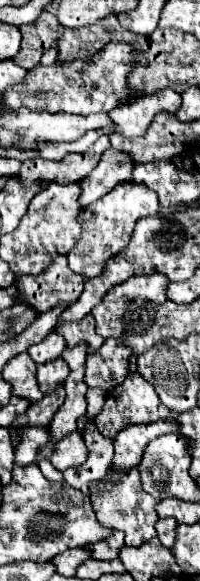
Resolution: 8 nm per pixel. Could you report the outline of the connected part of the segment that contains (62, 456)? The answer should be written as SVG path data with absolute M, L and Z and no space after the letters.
M73 432L73 434L65 436L63 440L59 440L59 444L57 444L57 448L49 460L57 470L63 472L71 466L71 462L75 466L85 462L85 456L87 456L87 448L85 448L83 436L79 432Z

